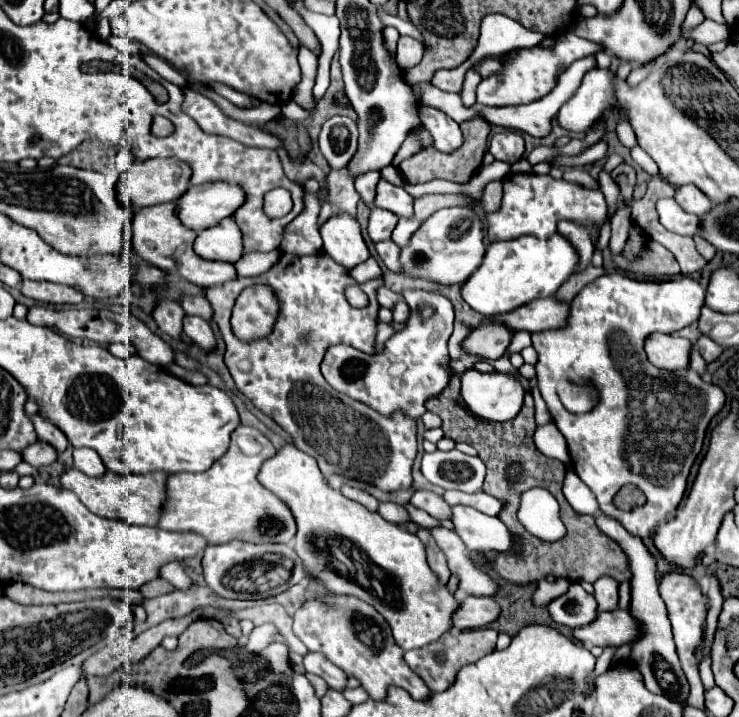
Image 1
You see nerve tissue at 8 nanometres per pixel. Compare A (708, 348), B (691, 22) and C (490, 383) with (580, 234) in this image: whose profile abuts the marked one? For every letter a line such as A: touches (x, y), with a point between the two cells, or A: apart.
A: apart
B: apart
C: apart

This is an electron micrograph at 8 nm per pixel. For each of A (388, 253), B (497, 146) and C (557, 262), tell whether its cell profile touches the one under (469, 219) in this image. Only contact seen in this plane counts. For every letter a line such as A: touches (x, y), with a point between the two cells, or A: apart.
A: touches (398, 259)
B: apart
C: touches (477, 268)

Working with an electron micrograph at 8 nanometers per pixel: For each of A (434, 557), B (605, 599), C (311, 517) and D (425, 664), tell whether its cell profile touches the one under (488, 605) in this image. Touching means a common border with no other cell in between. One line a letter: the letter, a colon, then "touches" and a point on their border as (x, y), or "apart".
A: apart
B: apart
C: touches (453, 612)
D: touches (468, 628)

